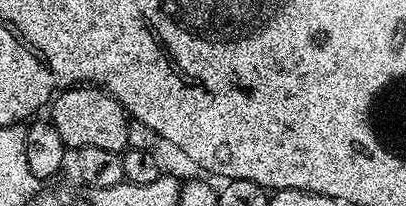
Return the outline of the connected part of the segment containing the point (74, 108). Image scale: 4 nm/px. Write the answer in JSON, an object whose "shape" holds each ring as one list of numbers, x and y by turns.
{"shape":[[68,86,52,98,49,104,50,111,49,122,57,129,57,133,61,133,61,141,69,149,94,145,96,149,122,152,127,147,129,116,122,105,102,87]]}

